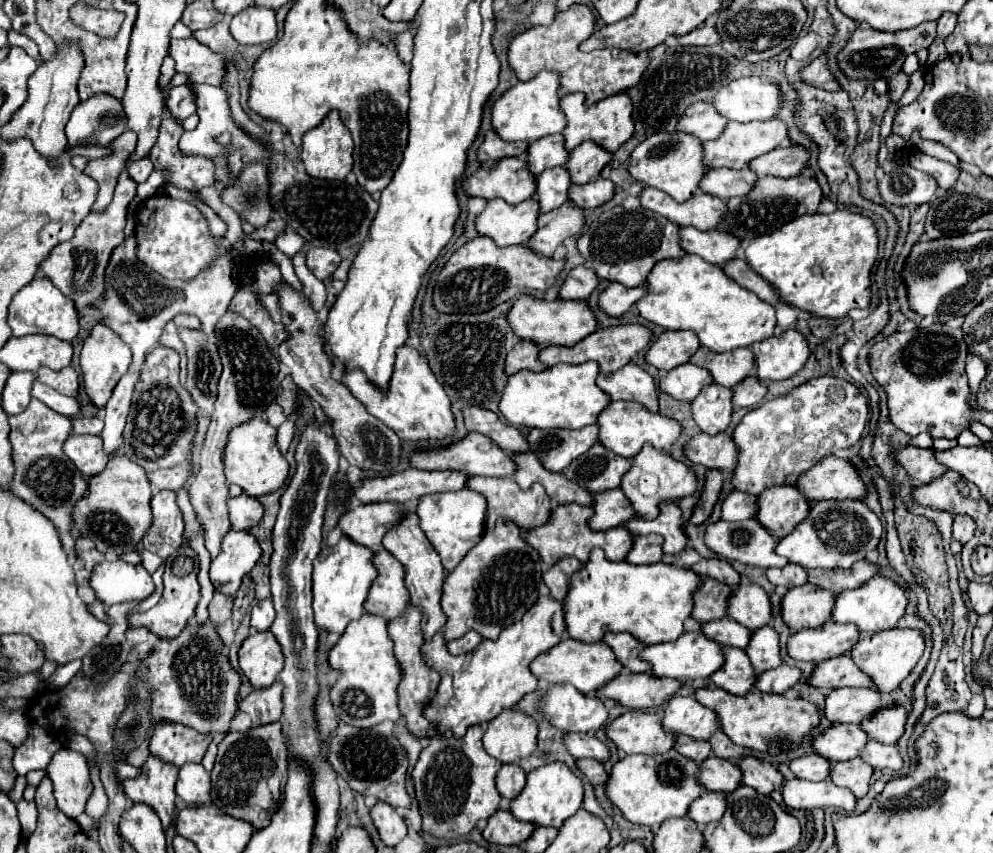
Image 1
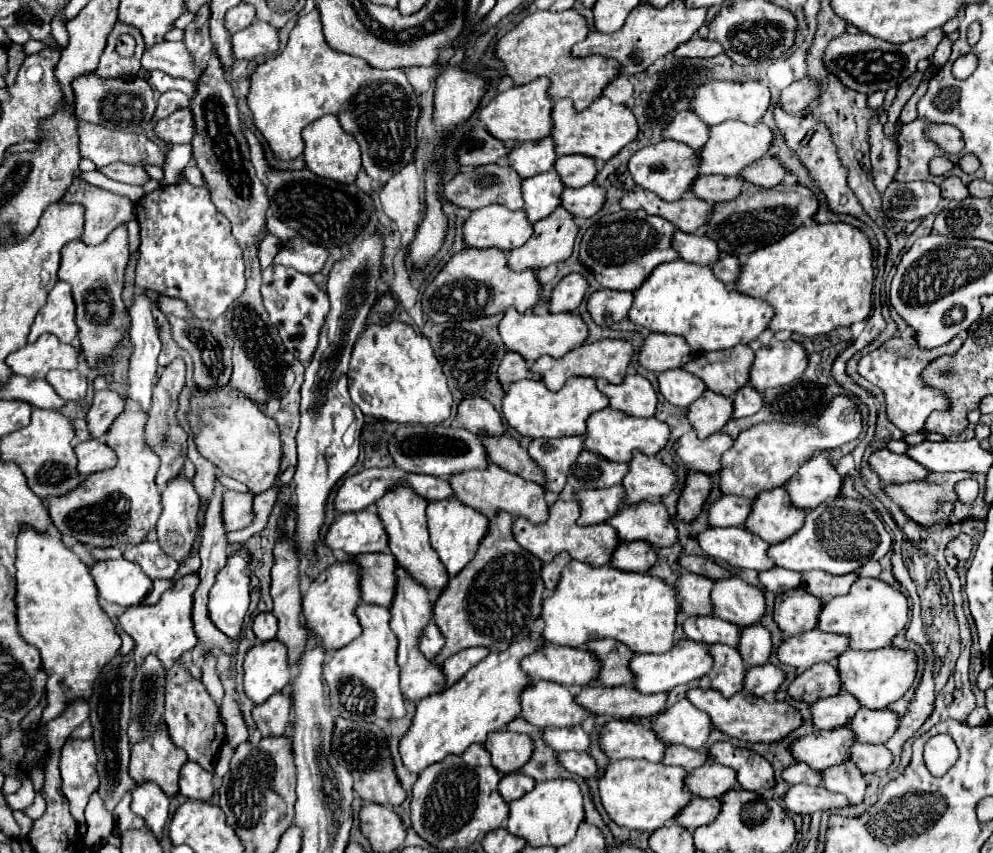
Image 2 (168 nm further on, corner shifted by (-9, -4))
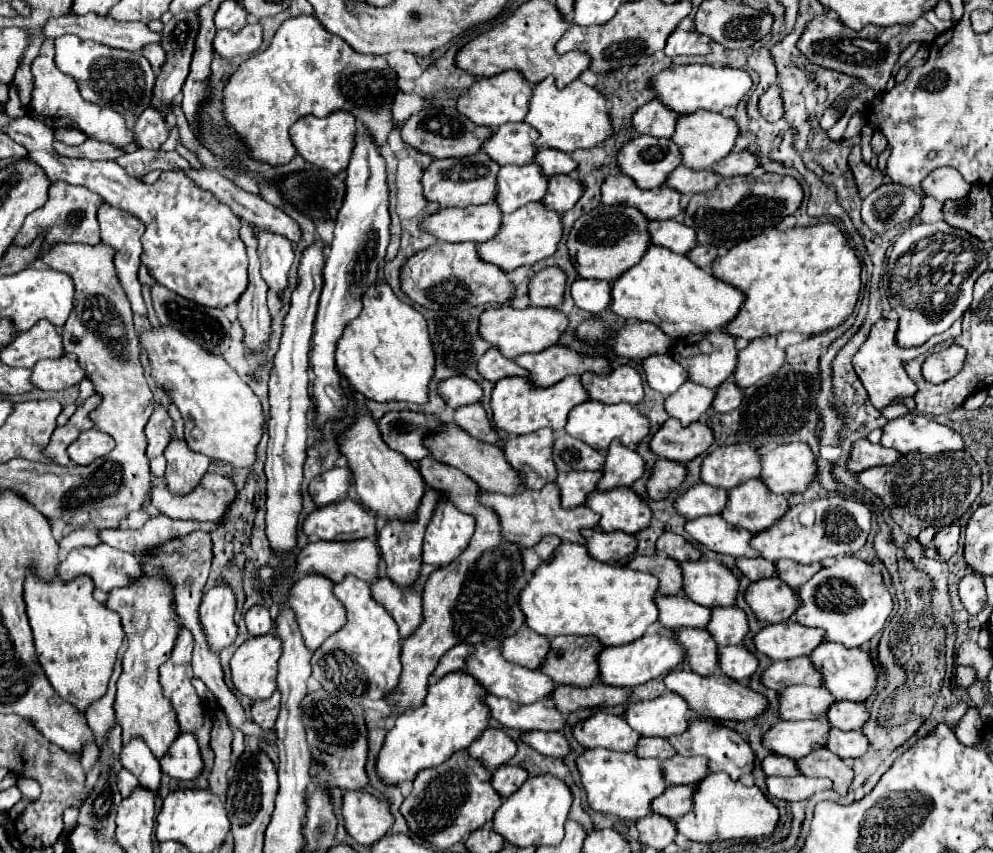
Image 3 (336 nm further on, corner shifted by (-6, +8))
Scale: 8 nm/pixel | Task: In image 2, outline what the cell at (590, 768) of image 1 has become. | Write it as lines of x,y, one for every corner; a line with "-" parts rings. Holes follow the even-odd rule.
561,752
559,758
561,758
561,764
569,772
573,772
581,778
591,778
591,776
597,776
597,772
599,772
595,758
591,758
585,752

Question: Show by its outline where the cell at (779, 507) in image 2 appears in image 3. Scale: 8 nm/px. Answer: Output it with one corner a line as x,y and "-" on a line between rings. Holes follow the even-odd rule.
750,478
728,492
722,518
738,528
758,534
770,528
788,510
788,502
780,494
770,494
760,478

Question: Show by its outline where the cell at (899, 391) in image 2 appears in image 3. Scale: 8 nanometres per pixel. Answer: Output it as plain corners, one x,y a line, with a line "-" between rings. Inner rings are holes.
880,318
880,320
872,326
868,340
860,346
860,350
858,350
856,356
852,358
852,366
854,366
854,370
856,370
856,374
858,374
858,378
860,378
860,382
862,382
862,386
866,388
870,402
872,402
874,408
878,408
878,410
884,408
884,406
888,406
888,404
892,402
892,398
896,398
896,396
914,396
914,392
916,392
914,382
908,378
908,374
906,374
906,370
904,370
902,364
904,364
906,360
912,360
912,358
928,352
930,348
935,346
935,342
945,341
960,335
962,332
962,319
954,322
954,324
942,334
930,338
924,343
924,346
920,346
920,348
898,348
898,346
894,344
894,332
896,332
896,330
898,330
898,322
896,322
896,320

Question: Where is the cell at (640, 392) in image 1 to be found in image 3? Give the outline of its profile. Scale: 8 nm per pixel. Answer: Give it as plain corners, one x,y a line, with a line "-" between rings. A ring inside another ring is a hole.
618,366
608,376
594,376
590,372
580,376
590,400
600,400
602,404
638,404
644,398
642,378
632,366

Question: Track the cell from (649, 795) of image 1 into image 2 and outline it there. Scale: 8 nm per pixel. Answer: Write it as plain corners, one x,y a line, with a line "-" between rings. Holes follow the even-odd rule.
617,760
611,762
599,778
601,802
615,824
631,830
655,832
657,828
673,822
693,798
685,786
685,776
687,770
681,766
667,766
663,762
649,760

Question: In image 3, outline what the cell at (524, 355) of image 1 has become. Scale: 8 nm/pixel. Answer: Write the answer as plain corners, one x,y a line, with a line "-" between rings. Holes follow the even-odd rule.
490,348
476,366
478,374
486,380
490,380
492,384
506,378
506,376
528,376
528,372
524,368
520,368
518,364
514,364
514,360
506,360
496,348

